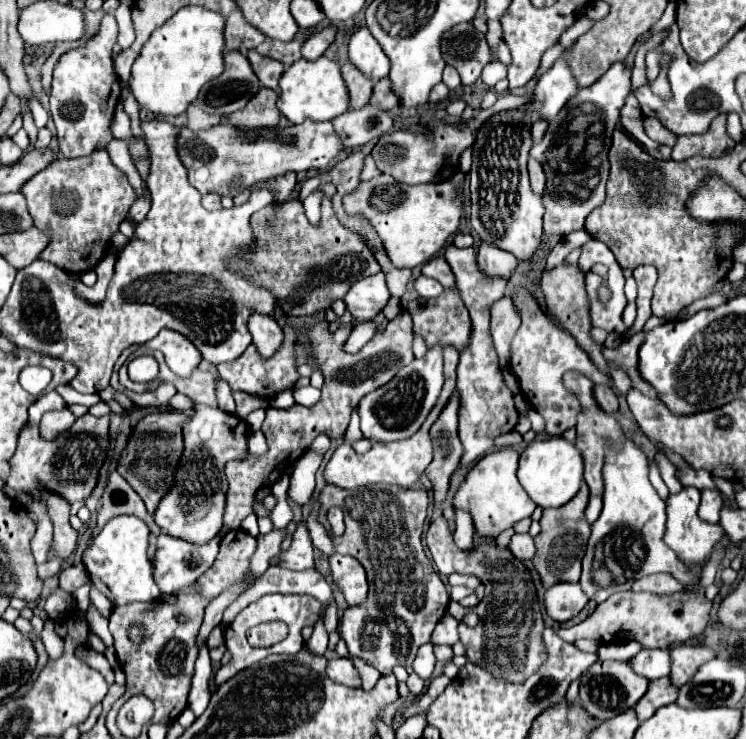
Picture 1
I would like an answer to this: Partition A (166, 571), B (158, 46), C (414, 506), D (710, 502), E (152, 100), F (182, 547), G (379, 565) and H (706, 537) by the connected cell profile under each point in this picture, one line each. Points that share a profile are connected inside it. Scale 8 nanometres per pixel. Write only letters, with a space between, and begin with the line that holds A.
A F
B E
C G
D
H

